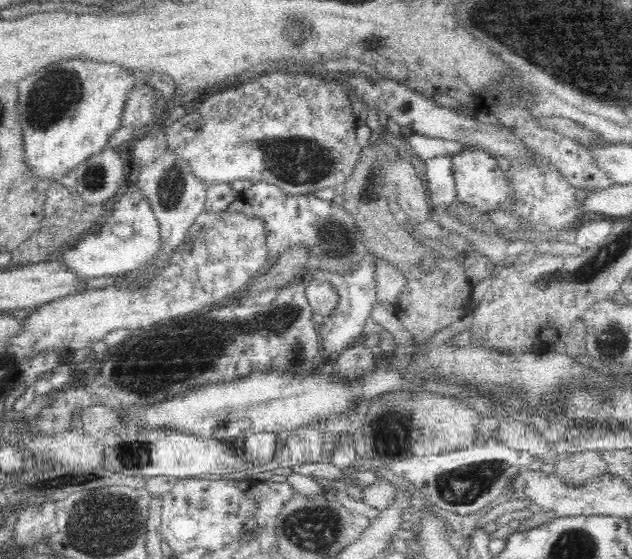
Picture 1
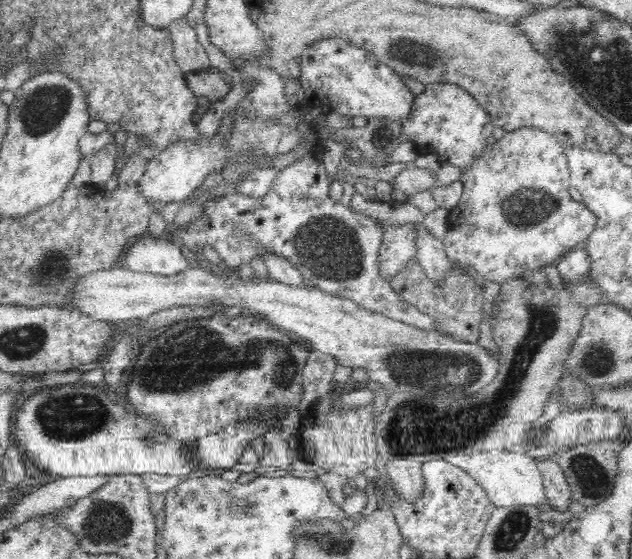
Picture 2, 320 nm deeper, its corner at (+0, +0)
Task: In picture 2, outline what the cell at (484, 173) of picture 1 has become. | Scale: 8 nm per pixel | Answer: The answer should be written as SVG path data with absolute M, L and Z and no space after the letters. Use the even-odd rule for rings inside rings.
M428 84L422 94L416 95L414 114L402 124L404 134L420 148L421 154L436 155L444 162L451 162L460 171L468 170L488 146L488 138L492 136L493 122L489 114L463 88L455 84Z

